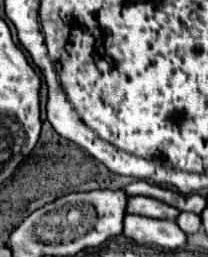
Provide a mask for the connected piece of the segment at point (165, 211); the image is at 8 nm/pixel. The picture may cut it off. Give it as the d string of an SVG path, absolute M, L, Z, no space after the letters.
M131 196L129 198L129 208L127 214L139 214L139 216L149 216L149 218L171 218L177 220L181 214L177 208L149 196Z

